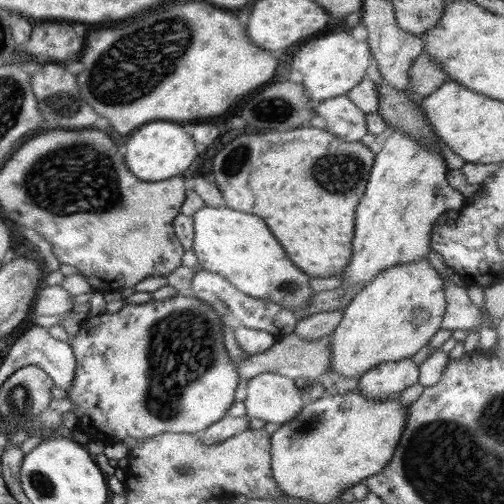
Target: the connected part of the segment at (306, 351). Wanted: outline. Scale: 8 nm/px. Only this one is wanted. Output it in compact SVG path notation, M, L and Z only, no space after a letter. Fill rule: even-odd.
M292 332L279 337L266 352L253 355L246 354L246 357L244 357L244 360L237 368L237 373L242 384L246 383L246 379L252 379L253 376L258 376L265 372L273 372L287 376L290 379L313 378L318 380L321 374L330 370L330 363L331 350L329 336L313 340L313 338L300 338L295 332Z

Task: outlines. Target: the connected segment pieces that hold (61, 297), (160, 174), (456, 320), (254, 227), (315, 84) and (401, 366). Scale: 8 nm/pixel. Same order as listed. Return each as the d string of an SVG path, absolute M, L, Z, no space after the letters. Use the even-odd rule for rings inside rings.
M62 285L42 286L32 306L35 315L54 316L75 310L74 296Z
M150 122L150 124L144 124L140 130L132 132L130 140L126 142L124 160L130 172L140 180L159 182L182 174L196 156L198 152L194 148L194 140L180 126L170 122Z
M444 279L443 291L447 307L443 314L441 328L475 331L486 321L482 308L476 307L470 301L466 286L461 287Z
M204 205L192 216L193 249L198 264L206 271L223 276L240 292L260 300L271 300L292 312L305 309L311 296L316 293L309 286L308 276L300 272L286 256L278 240L270 234L260 216L252 216L228 207Z
M350 32L328 34L302 46L294 54L291 66L293 70L302 74L301 83L305 86L310 99L318 103L318 101L345 95L364 79L366 69L370 66L370 51L367 42L356 41Z
M405 358L404 360L398 360L392 362L383 362L377 364L374 368L371 368L368 372L365 372L360 377L360 382L357 386L359 392L364 396L371 398L372 400L384 400L387 398L397 398L402 392L408 387L415 385L419 380L419 367L416 365L411 358Z

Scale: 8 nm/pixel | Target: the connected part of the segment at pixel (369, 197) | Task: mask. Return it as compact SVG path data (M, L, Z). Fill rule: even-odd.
M393 131L389 137L385 136L385 139L384 147L375 155L372 171L370 171L370 184L366 186L366 192L364 192L364 196L360 198L360 204L358 204L358 208L356 208L356 232L354 232L354 240L352 240L352 256L350 257L349 264L345 266L344 270L342 270L342 274L340 274L344 280L340 287L347 286L347 284L363 284L365 288L365 286L370 284L370 281L374 280L385 268L392 268L395 264L404 264L405 262L418 262L425 258L429 254L430 236L434 222L436 222L438 216L449 210L459 212L461 208L464 208L464 205L467 202L461 192L458 192L456 189L449 186L449 183L447 182L447 173L449 172L449 169L447 168L447 162L440 151L436 151L434 147L422 145L420 141L416 141L416 138L404 134L402 131Z

